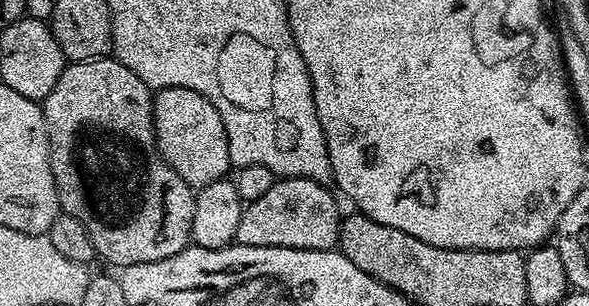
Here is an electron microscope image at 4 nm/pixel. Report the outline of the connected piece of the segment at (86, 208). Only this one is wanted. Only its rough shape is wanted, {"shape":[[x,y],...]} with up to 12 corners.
{"shape":[[110,56],[42,101],[59,208],[122,267],[191,241],[153,91]]}

